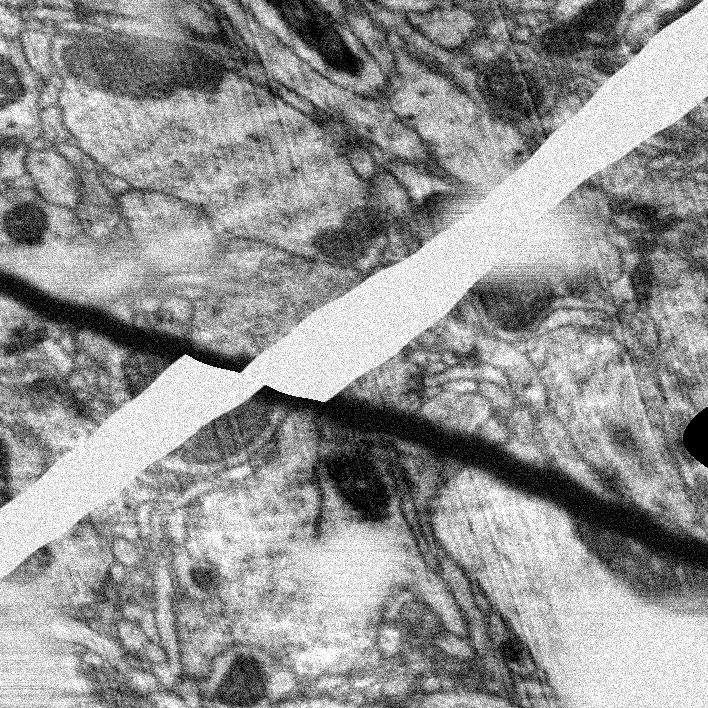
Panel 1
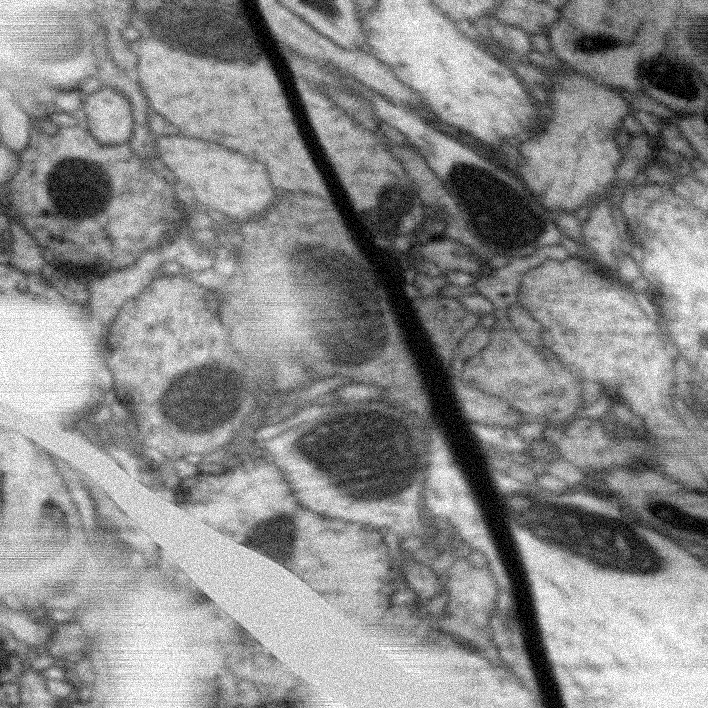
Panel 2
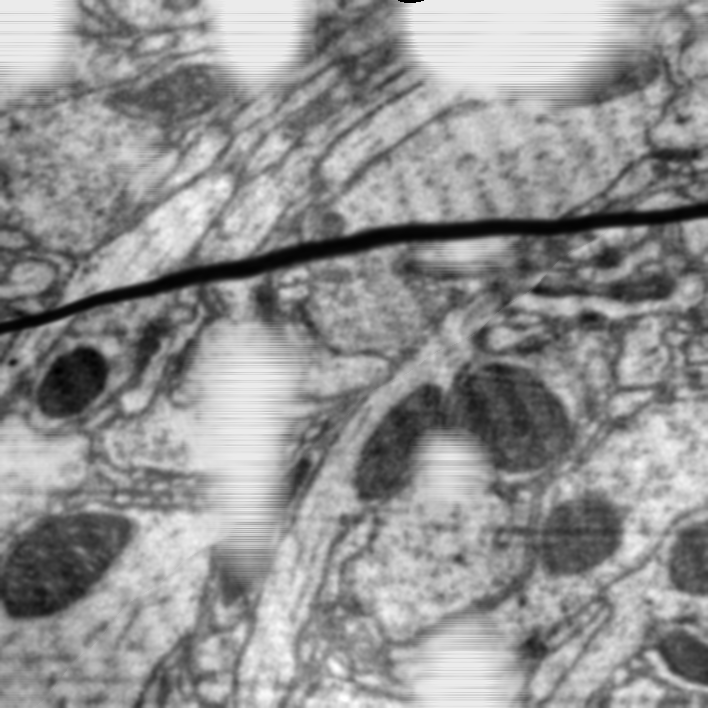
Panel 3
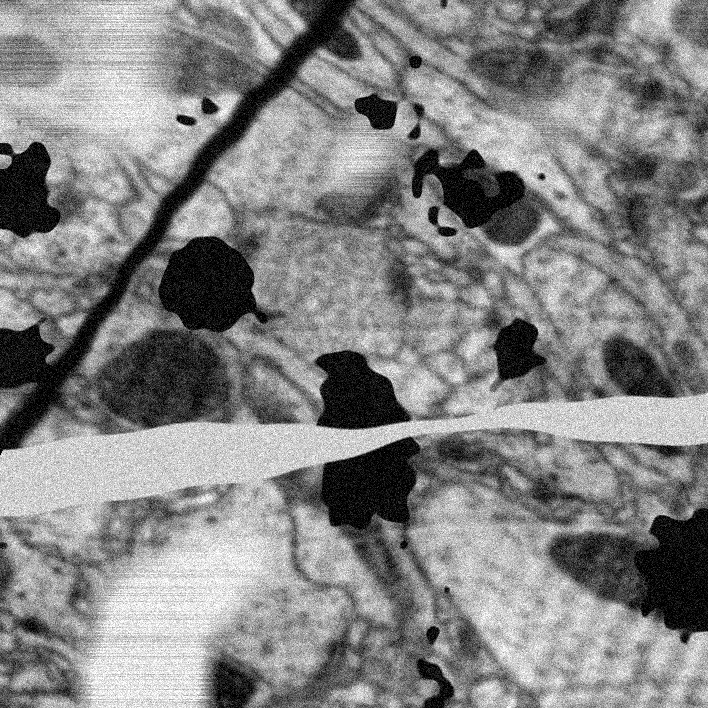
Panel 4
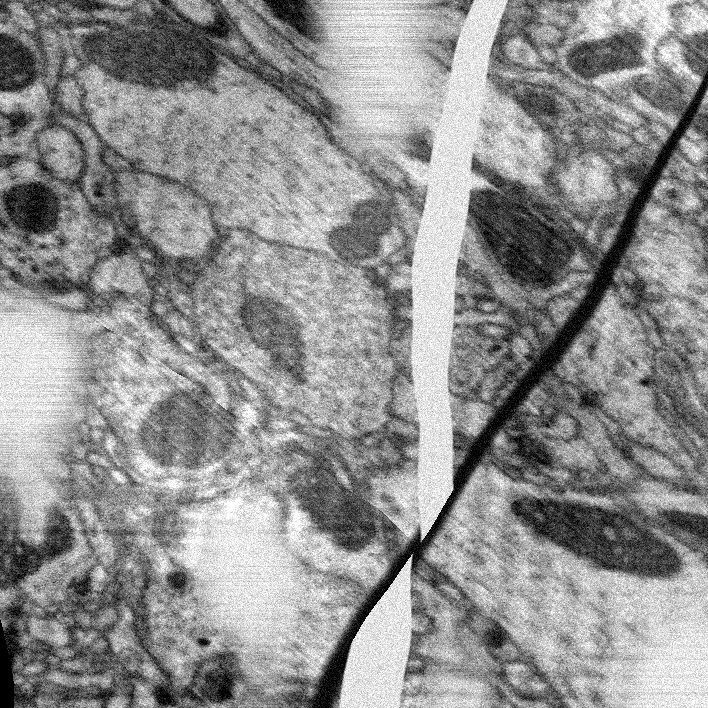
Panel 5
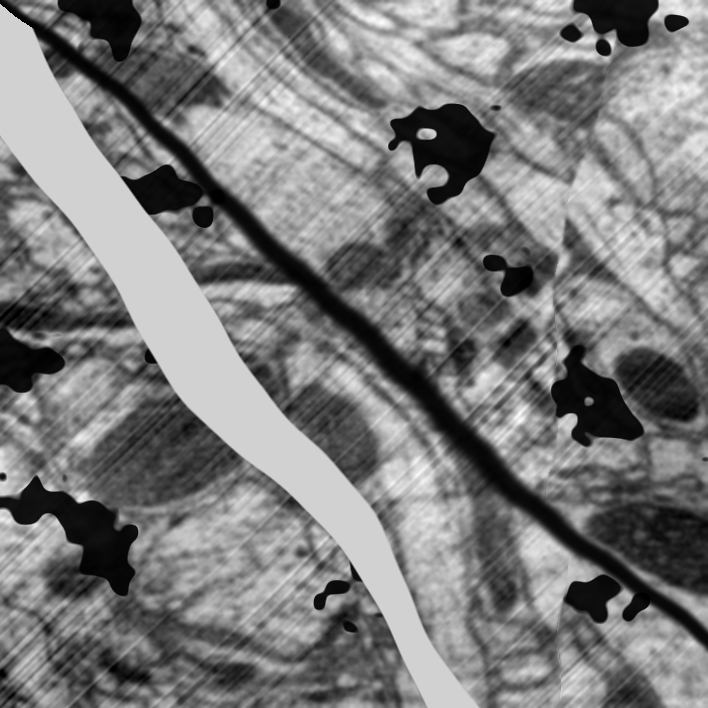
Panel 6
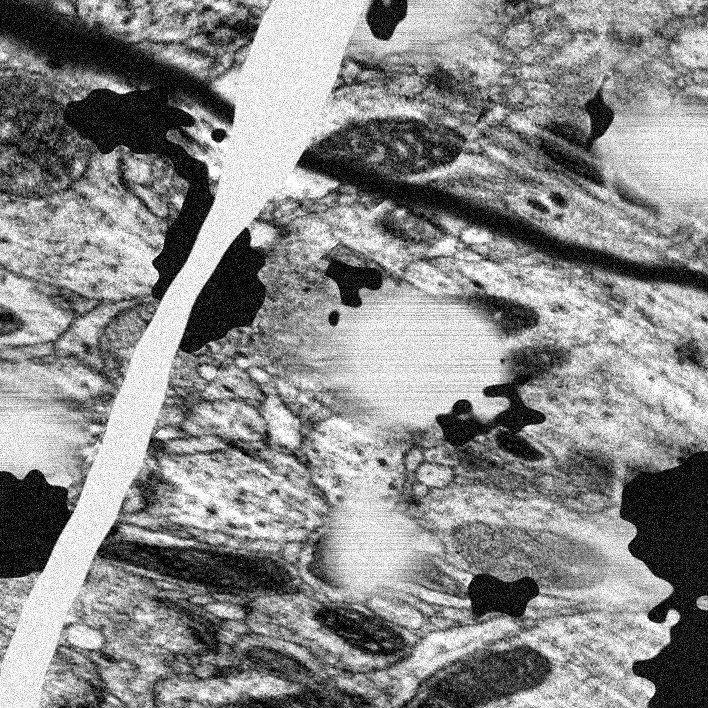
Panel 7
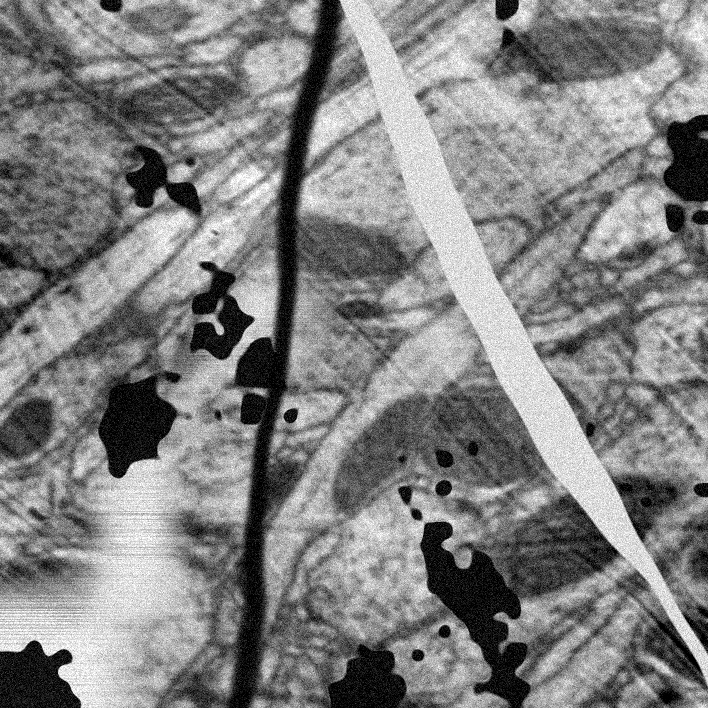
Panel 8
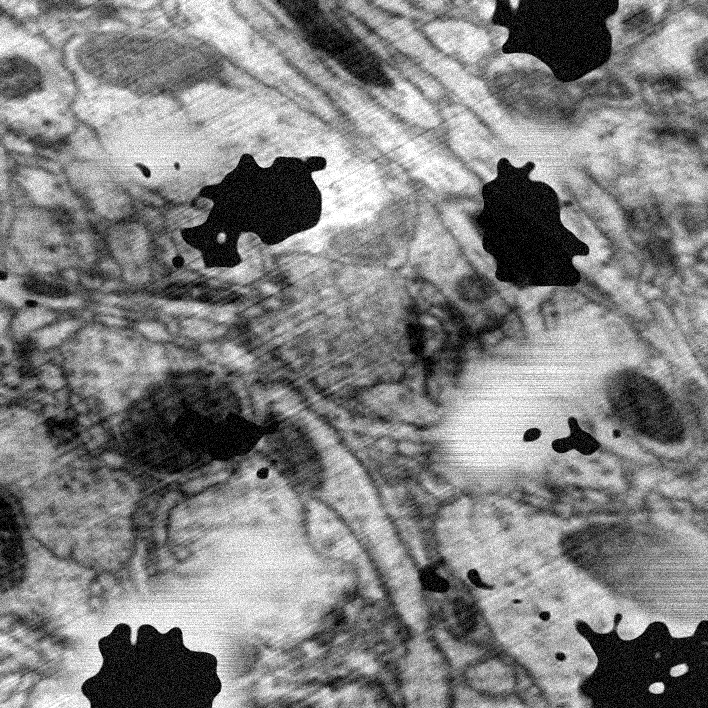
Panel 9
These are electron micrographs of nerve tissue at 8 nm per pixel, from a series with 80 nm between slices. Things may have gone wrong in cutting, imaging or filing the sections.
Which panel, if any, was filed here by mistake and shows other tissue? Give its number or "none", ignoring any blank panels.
7

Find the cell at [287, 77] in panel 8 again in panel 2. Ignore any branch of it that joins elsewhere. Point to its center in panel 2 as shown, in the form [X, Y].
[469, 1]

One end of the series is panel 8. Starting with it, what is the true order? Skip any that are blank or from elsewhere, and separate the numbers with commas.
8, 3, 6, 9, 4, 1, 5, 2

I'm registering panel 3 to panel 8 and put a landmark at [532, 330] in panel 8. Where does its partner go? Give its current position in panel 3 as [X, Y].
[511, 333]

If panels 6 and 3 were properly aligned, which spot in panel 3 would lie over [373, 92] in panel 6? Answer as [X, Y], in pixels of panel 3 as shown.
[349, 75]

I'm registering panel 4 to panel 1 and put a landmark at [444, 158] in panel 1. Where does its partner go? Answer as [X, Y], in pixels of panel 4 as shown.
[449, 131]

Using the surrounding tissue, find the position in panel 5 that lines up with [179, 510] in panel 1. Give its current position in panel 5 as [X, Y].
[159, 520]

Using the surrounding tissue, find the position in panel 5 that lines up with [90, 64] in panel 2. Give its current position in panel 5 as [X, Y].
[40, 91]

